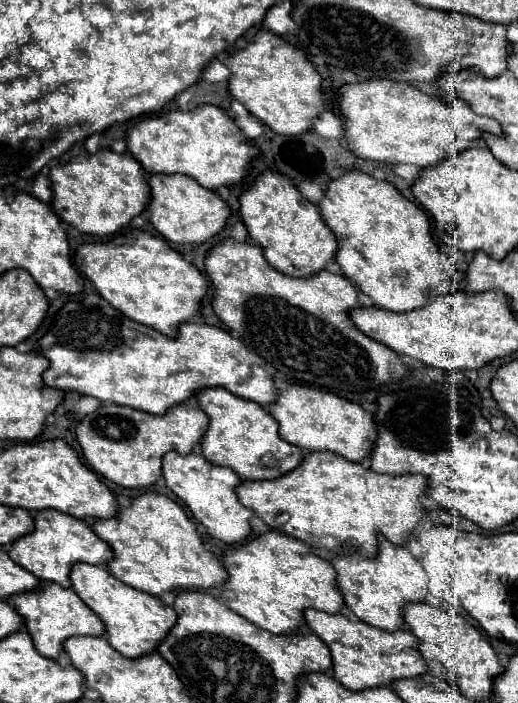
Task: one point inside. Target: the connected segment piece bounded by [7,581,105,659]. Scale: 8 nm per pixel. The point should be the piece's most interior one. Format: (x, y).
(52, 613)

